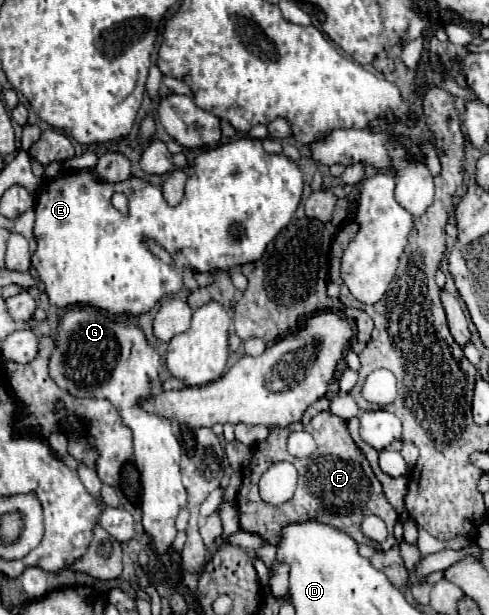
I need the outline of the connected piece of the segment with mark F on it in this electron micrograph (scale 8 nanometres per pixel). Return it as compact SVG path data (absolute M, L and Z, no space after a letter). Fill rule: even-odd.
M319 412L309 424L297 424L297 426L287 426L287 428L271 428L271 436L263 442L257 444L251 462L247 468L243 468L243 484L237 494L237 508L241 514L241 528L245 532L255 532L263 536L269 544L279 544L281 532L287 524L295 522L307 522L307 520L319 520L321 524L331 524L333 528L339 528L341 532L347 532L353 540L357 542L369 542L363 532L361 532L361 522L365 514L375 514L379 516L389 530L389 538L383 544L373 544L375 550L389 550L395 542L393 538L393 524L397 522L397 512L393 506L387 502L379 480L373 476L371 466L367 458L361 454L361 450L355 446L353 438L347 432L345 420L329 414L329 412ZM291 430L305 430L309 432L315 442L317 450L307 456L307 458L295 458L293 464L299 472L299 482L295 496L279 506L267 504L259 496L259 478L263 472L271 466L271 456L287 456L287 436Z

